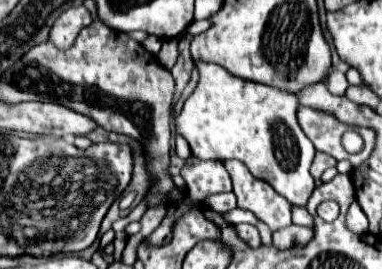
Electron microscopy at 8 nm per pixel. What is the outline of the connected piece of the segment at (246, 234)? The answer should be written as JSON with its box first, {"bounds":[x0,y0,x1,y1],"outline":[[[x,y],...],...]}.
{"bounds":[237,223,261,247],"outline":[[[241,223],[241,225],[237,225],[237,233],[239,233],[239,237],[241,237],[243,241],[247,241],[251,247],[261,245],[261,239],[259,239],[259,231],[257,231],[257,227]]]}

